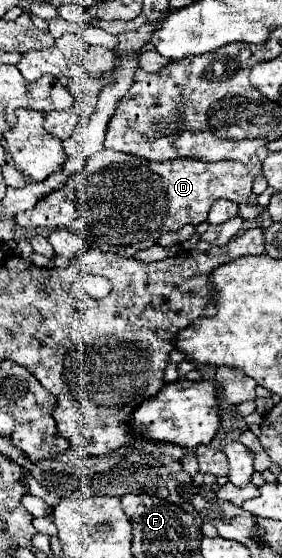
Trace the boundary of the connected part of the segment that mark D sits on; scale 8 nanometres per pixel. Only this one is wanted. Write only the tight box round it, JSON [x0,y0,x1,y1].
[17,151,261,257]

